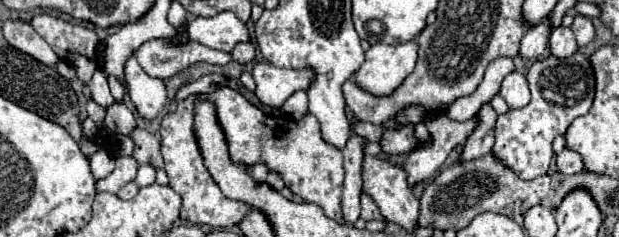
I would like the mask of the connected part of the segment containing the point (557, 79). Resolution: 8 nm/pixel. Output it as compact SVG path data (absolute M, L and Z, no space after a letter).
M576 52L570 58L554 58L548 56L544 60L536 60L528 70L528 84L532 92L530 104L520 110L508 110L496 120L496 142L494 142L494 158L510 168L522 180L534 180L546 174L552 152L552 140L558 134L564 134L570 122L578 116L584 116L594 100L594 72L590 60Z

